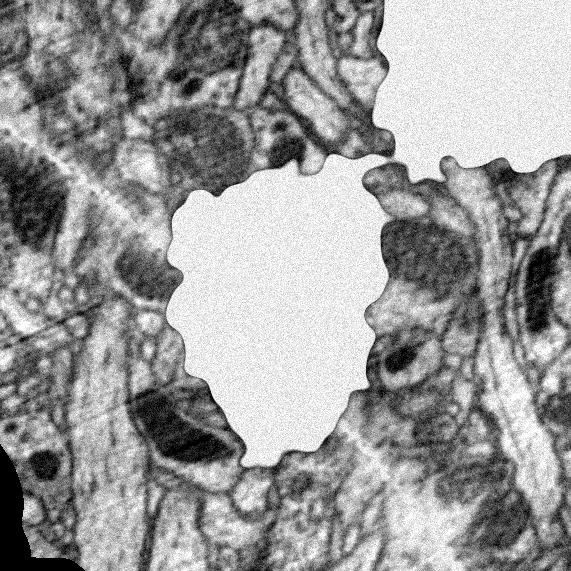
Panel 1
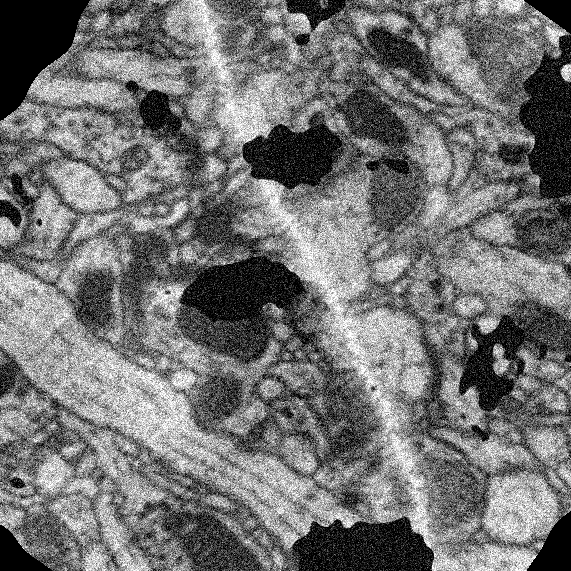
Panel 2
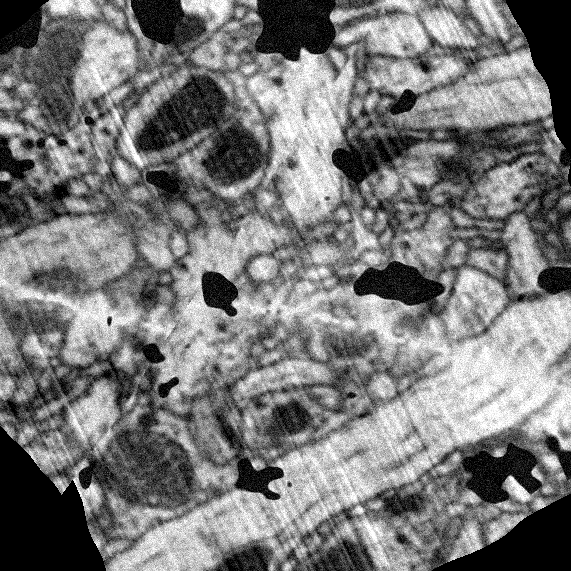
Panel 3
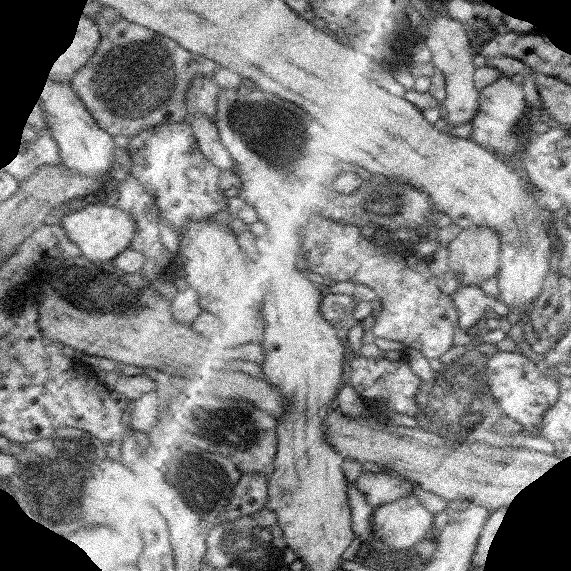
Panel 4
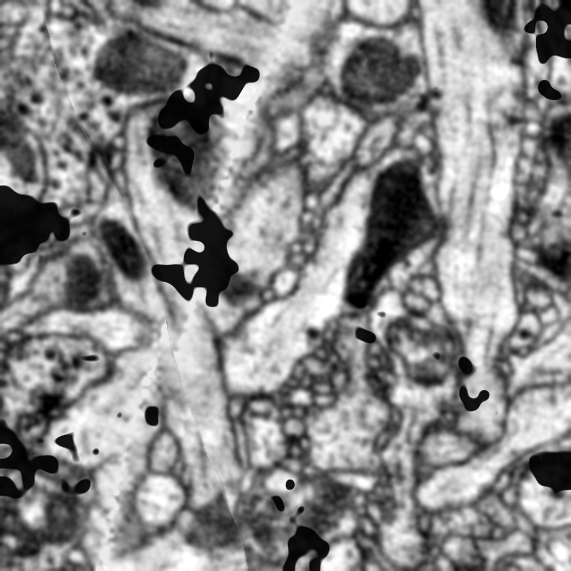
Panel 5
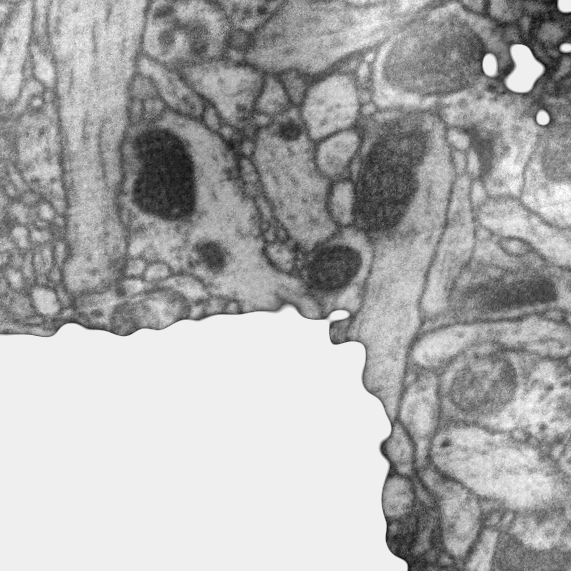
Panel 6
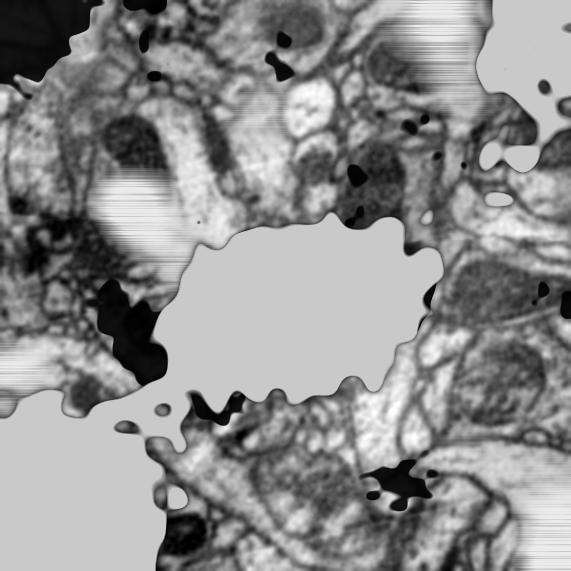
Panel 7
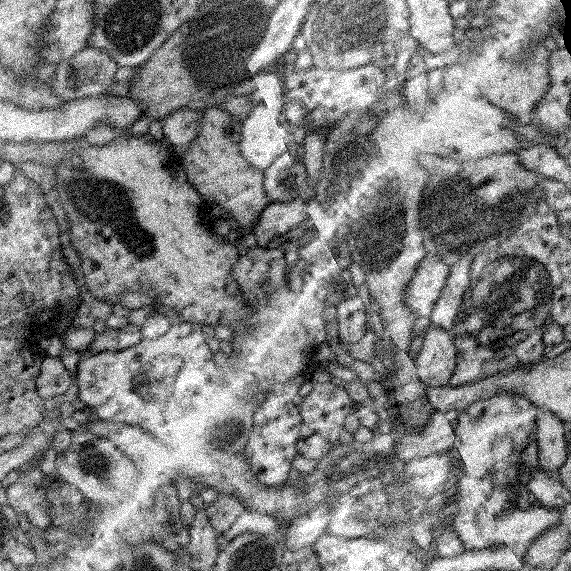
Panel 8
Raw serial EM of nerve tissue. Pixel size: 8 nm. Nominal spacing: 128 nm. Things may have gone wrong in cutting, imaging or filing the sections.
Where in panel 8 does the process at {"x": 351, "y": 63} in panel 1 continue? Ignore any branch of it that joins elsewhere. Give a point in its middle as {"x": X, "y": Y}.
{"x": 271, "y": 130}

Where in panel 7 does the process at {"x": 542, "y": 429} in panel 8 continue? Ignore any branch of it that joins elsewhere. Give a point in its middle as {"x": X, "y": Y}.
{"x": 502, "y": 546}

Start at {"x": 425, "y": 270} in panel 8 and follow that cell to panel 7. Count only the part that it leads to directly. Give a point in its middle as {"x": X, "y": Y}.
{"x": 448, "y": 339}

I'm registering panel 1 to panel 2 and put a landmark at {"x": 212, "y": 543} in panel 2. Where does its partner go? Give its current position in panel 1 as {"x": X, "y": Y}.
{"x": 36, "y": 193}

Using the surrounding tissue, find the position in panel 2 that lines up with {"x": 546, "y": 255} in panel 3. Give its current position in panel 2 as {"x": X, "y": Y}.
{"x": 19, "y": 240}

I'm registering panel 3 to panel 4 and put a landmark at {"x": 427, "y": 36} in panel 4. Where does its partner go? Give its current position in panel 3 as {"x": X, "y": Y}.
{"x": 451, "y": 537}

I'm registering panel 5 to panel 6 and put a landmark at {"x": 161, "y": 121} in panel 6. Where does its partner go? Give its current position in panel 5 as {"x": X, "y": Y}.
{"x": 410, "y": 146}

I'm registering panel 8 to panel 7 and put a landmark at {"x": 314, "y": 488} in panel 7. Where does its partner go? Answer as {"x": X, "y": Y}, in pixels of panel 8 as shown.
{"x": 367, "y": 480}

